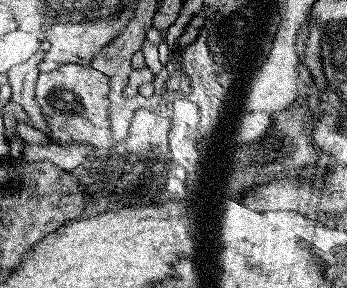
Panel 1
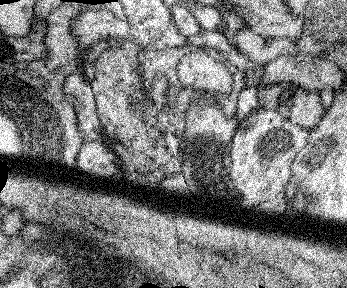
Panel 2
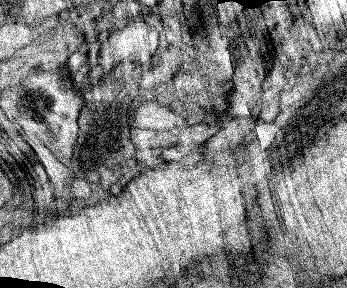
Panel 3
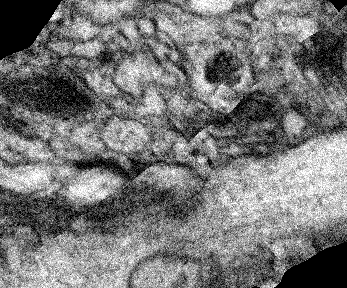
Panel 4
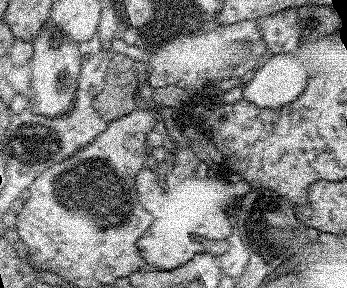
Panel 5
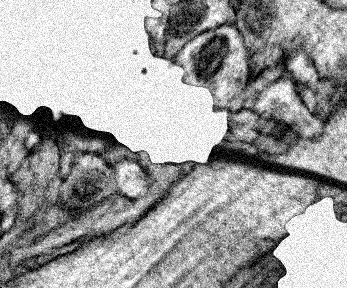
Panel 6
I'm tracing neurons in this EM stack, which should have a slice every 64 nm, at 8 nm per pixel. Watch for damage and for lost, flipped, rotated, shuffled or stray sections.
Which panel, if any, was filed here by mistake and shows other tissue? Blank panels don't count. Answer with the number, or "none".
5

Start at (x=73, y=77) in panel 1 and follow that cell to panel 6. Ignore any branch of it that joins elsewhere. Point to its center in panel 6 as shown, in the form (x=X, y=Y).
(x=210, y=69)

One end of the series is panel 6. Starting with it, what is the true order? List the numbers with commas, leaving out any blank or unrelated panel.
6, 2, 3, 4, 1

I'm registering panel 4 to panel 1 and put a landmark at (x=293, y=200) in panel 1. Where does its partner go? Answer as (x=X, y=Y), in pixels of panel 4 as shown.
(x=120, y=266)

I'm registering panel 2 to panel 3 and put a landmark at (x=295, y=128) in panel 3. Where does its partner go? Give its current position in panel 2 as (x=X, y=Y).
(x=54, y=143)

